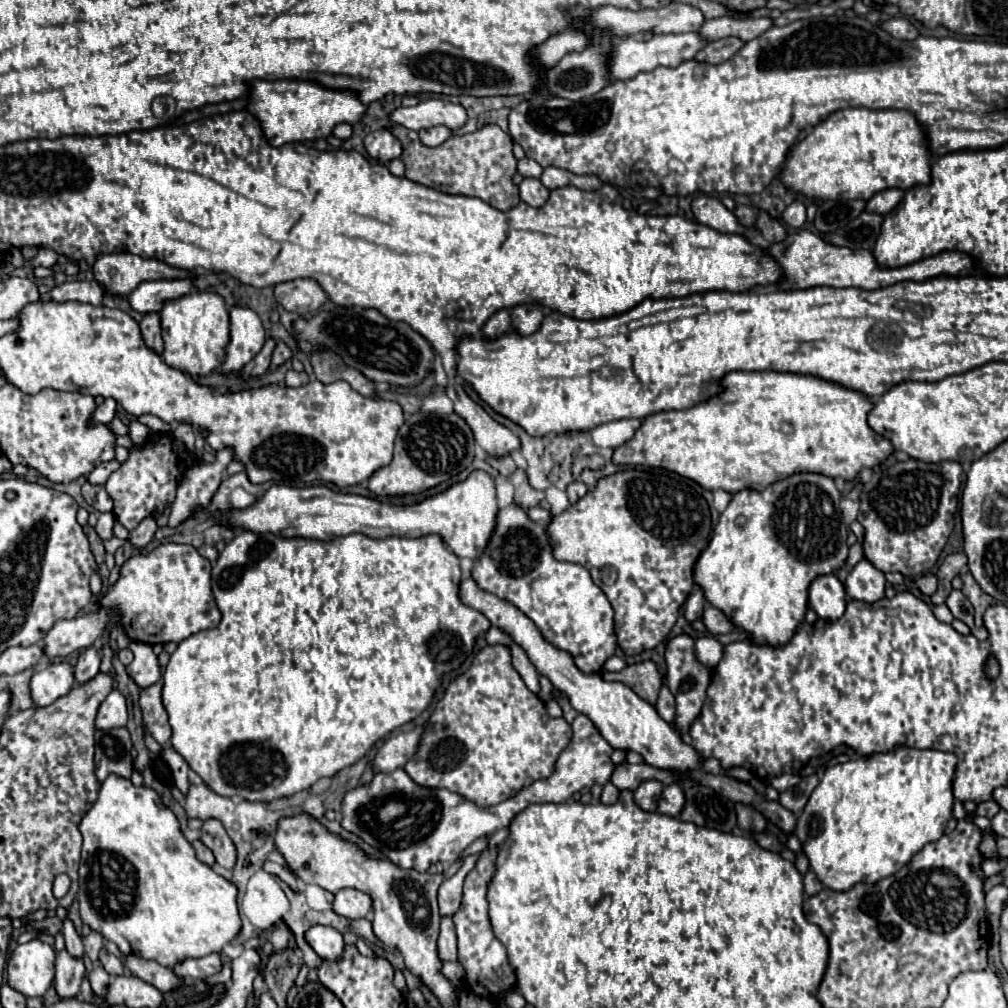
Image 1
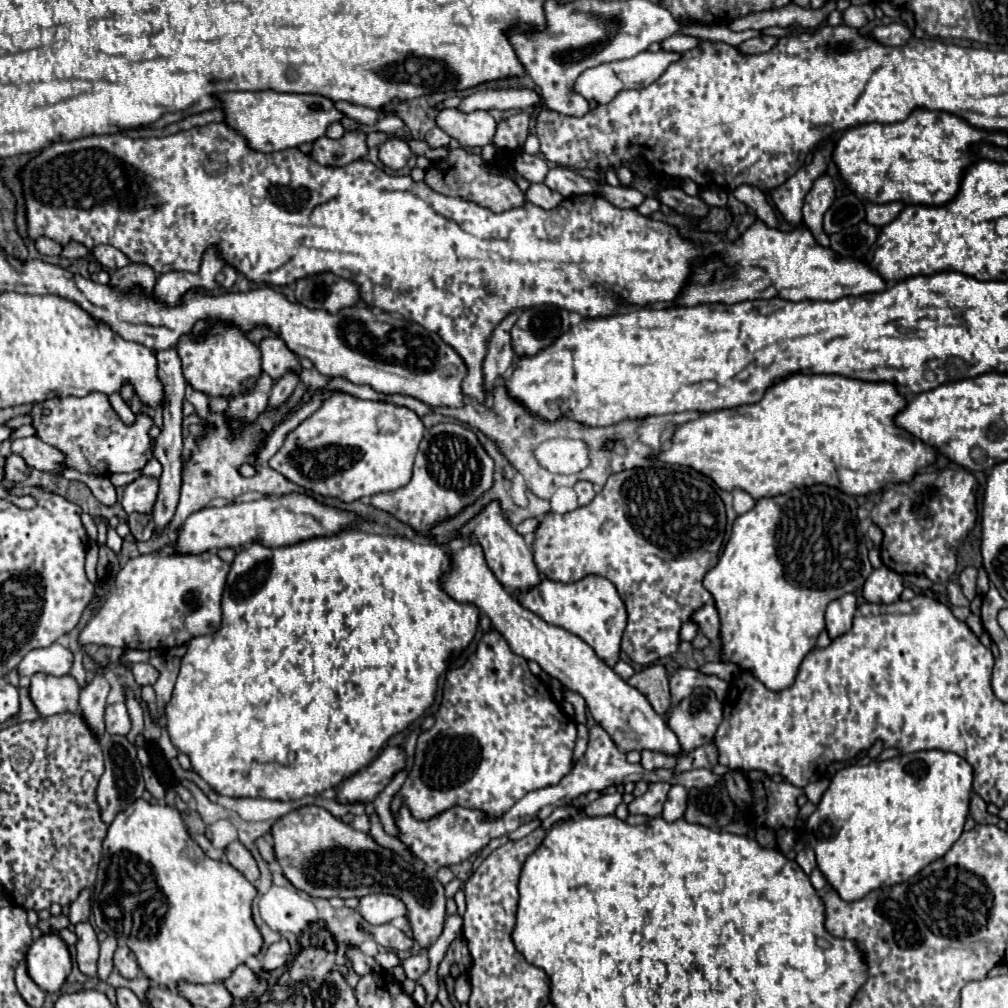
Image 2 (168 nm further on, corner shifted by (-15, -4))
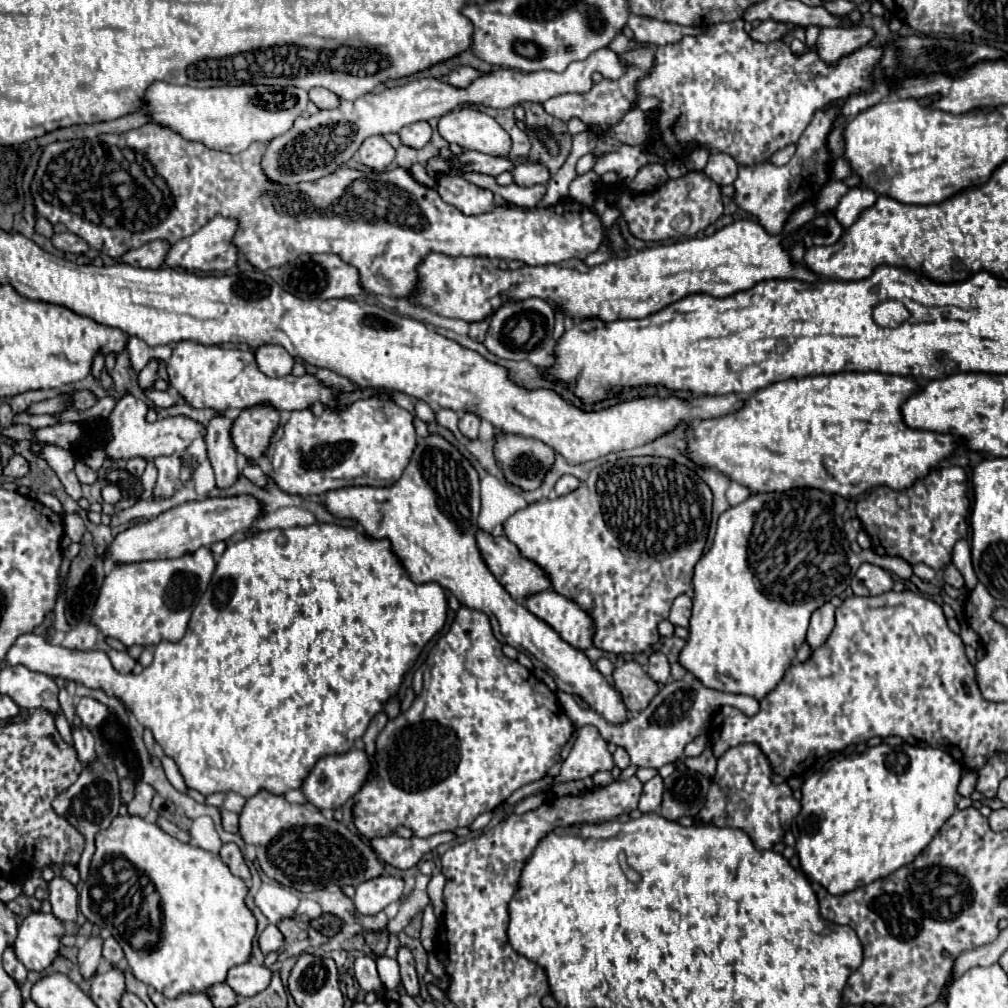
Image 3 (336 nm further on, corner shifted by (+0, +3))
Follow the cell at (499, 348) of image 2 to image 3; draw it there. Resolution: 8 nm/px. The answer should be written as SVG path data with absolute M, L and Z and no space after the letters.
M465 413L459 421L459 431L467 437L467 439L477 439L477 431L479 431L479 417L473 413Z

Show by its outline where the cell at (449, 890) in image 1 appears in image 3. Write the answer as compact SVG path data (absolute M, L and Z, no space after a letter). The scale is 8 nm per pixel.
M427 905L425 911L423 911L423 923L421 923L421 935L419 935L419 941L421 941L421 945L425 947L427 953L431 953L433 947L435 947L437 931L439 931L437 917L435 917L435 913L433 913L433 907Z

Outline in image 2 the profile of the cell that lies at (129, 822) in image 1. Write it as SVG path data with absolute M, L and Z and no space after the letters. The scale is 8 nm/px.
M140 798L134 804L130 804L124 812L120 812L114 818L114 822L110 824L110 828L108 828L108 834L104 838L104 848L102 848L102 860L100 860L100 868L98 868L98 878L96 878L96 886L94 886L94 892L92 892L92 916L96 920L96 926L102 932L106 932L108 936L116 936L120 944L128 946L136 954L136 962L138 962L140 970L150 980L154 980L160 986L168 986L170 990L174 990L178 980L202 982L202 984L220 982L220 980L228 978L230 972L238 964L244 964L244 960L248 956L254 956L254 954L260 952L260 948L262 948L262 936L260 936L260 932L258 932L258 928L256 928L256 924L252 920L252 912L250 912L254 896L256 896L256 888L236 868L232 868L228 862L212 860L212 858L208 858L202 852L202 848L190 838L190 834L186 830L186 824L184 824L180 812L174 806L168 806L168 804L150 804L144 798Z

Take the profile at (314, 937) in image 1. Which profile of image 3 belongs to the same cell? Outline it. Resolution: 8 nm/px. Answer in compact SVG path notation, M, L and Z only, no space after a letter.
M369 955L357 957L353 971L355 971L355 979L357 979L359 987L365 993L373 991L373 993L377 993L379 999L385 997L385 989L383 989L383 983L381 983L379 975L377 975L377 967L375 967L375 959L373 957L369 957Z

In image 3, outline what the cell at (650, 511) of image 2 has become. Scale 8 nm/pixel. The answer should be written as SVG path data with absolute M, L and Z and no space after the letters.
M629 457L629 459L617 459L617 461L609 461L609 463L595 467L589 473L589 479L585 483L581 483L579 489L571 491L569 495L557 497L553 501L549 501L549 499L537 501L537 503L527 505L525 509L519 509L503 523L503 531L505 531L505 537L517 545L519 553L525 559L535 561L549 575L553 589L559 595L577 603L583 611L587 611L591 615L591 619L595 623L593 647L597 647L601 651L609 651L609 653L641 653L641 651L649 651L659 641L657 623L669 617L673 599L681 593L687 593L693 587L693 583L691 583L693 567L701 559L703 549L705 549L707 531L709 531L709 523L711 523L711 503L713 503L713 495L711 495L709 485L687 465L679 465L679 463L675 463L671 459L663 459L663 457Z

